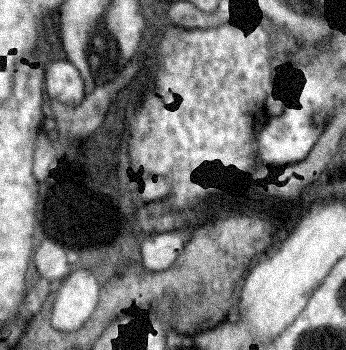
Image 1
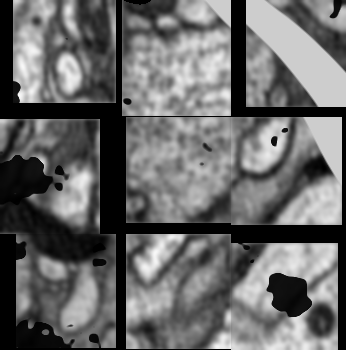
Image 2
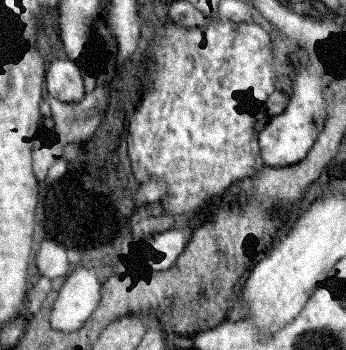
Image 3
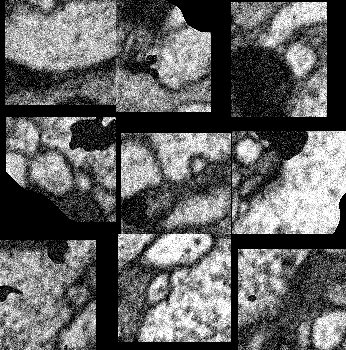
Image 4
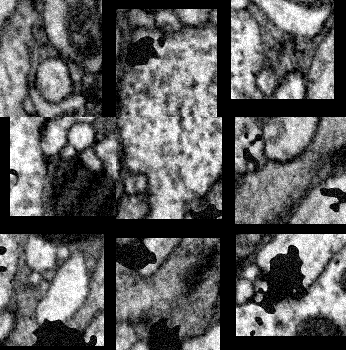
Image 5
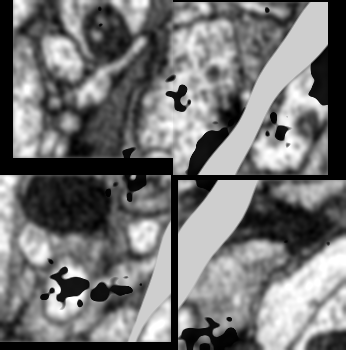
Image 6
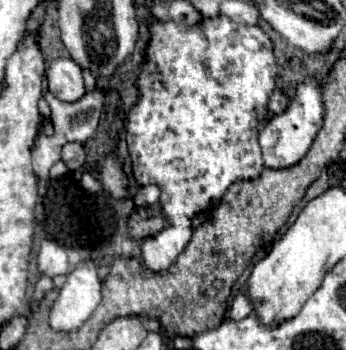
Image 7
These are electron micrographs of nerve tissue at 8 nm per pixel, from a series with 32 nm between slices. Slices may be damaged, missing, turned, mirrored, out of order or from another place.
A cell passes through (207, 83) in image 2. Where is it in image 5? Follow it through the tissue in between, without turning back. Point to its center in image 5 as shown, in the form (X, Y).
(188, 99)

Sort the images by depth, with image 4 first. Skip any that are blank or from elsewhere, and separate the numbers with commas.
4, 2, 5, 7, 3, 1, 6

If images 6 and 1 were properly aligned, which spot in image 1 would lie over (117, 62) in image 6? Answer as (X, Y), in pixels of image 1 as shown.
(113, 85)

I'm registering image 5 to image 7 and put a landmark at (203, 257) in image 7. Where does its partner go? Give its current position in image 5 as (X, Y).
(192, 261)

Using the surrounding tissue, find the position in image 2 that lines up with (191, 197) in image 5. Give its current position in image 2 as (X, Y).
(193, 213)

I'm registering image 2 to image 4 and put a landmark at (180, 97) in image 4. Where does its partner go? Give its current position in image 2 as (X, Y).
(99, 322)

